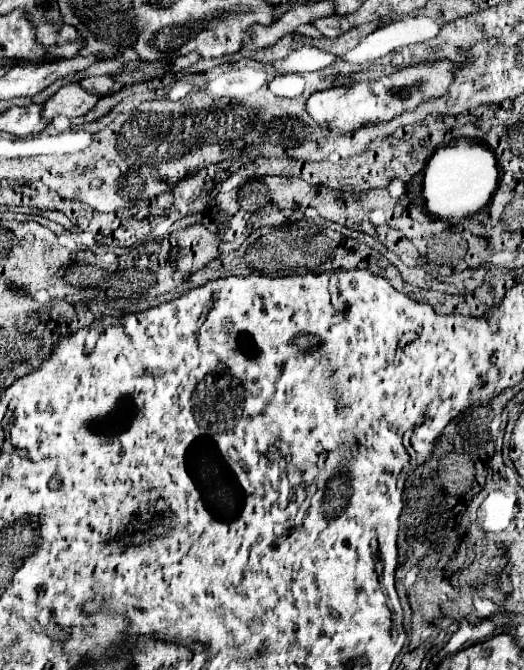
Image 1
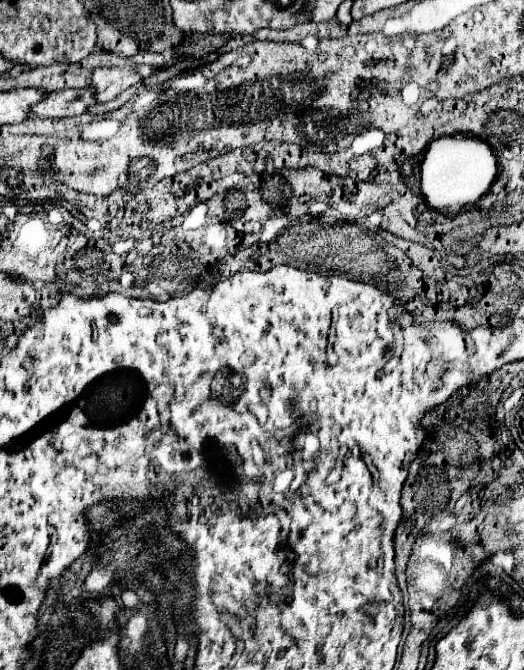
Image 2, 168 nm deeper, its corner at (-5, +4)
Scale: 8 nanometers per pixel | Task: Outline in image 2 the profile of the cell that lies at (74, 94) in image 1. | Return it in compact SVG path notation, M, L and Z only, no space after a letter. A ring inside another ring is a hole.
M123 66L123 68L95 68L91 86L97 90L97 102L113 100L117 94L127 90L133 84L143 82L137 74L137 66Z

